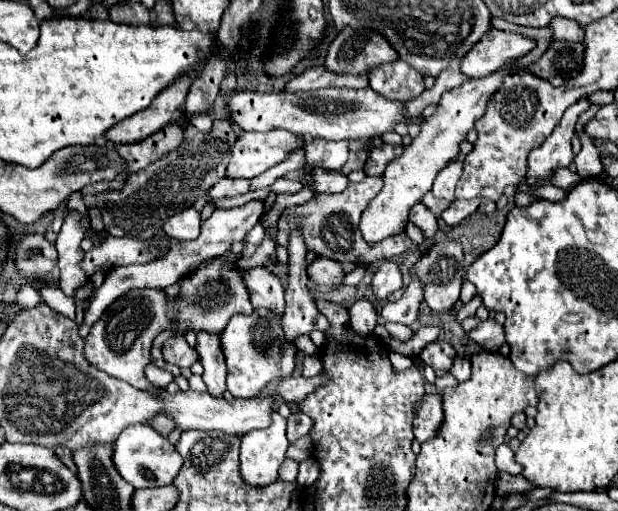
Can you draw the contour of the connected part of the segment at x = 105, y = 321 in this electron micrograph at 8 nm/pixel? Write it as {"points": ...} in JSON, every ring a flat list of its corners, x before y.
{"points":[[223,257,211,259,201,265,191,277,181,281,181,291,173,303,167,303,163,289,139,289,129,291,123,299,117,299,91,327,89,337,85,339,85,359,105,371,111,377,123,379,129,385,145,391,155,391,145,377,145,367,151,363,151,345,153,339,167,327,177,325,177,335,185,335,191,327,193,331,223,331,227,319,237,313,249,315,253,311,247,289,243,287,243,279,239,279,241,271,233,269,233,261]]}

